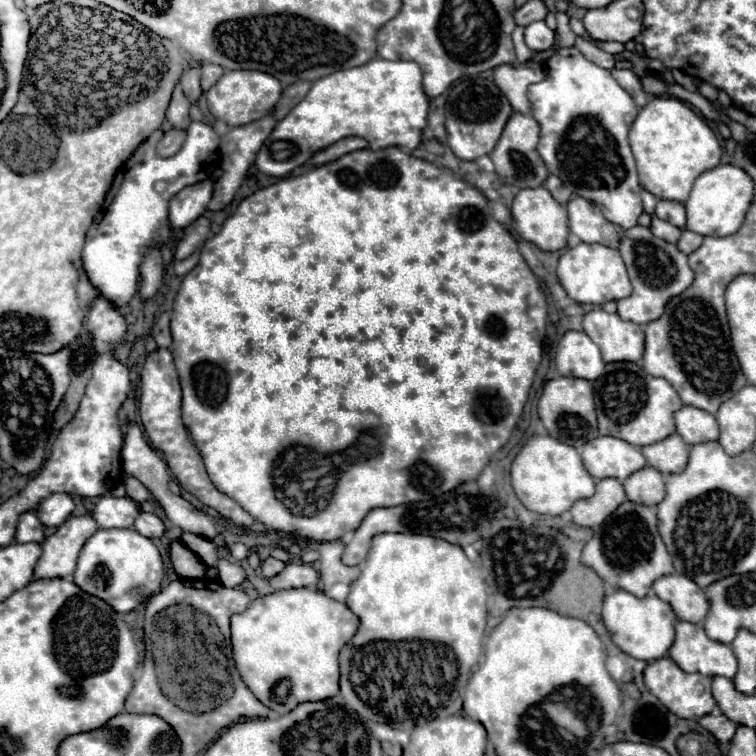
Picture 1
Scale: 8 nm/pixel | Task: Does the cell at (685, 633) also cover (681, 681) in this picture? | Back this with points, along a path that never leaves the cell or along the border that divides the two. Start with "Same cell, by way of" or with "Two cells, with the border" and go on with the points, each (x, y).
Two cells, with the border (668, 656), (684, 672), (689, 672), (690, 674), (700, 673), (704, 676), (713, 677)

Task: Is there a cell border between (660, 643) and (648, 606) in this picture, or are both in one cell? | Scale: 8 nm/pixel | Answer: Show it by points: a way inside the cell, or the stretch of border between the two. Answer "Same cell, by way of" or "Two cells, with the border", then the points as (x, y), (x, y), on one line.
Same cell, by way of (656, 624)

